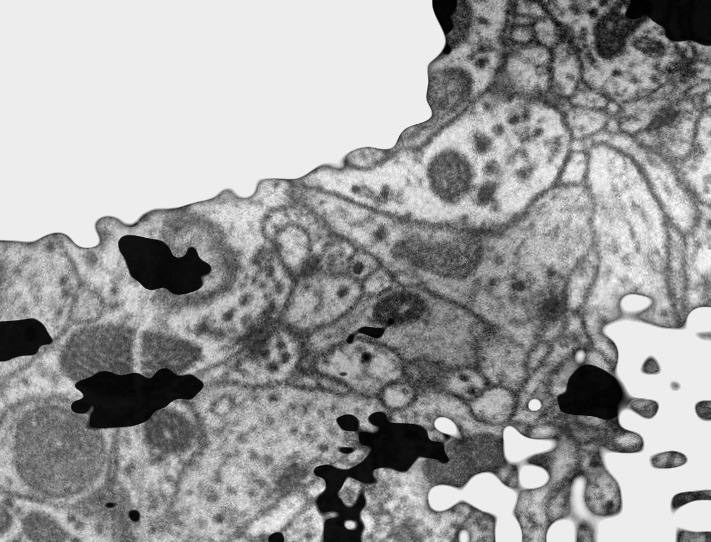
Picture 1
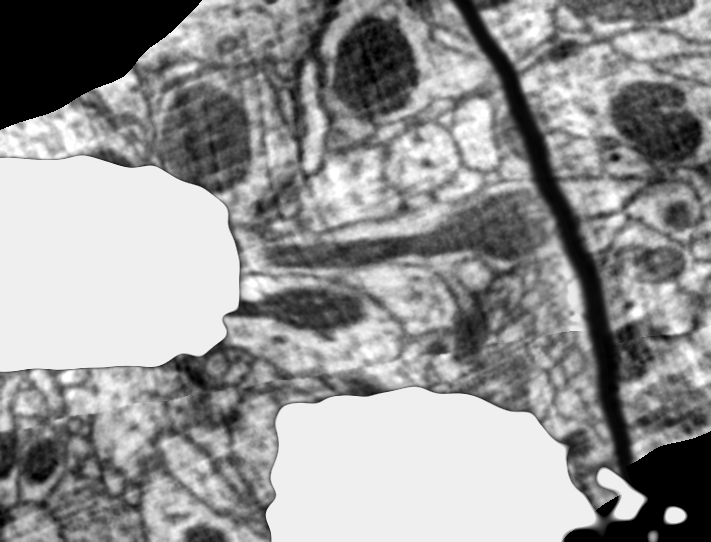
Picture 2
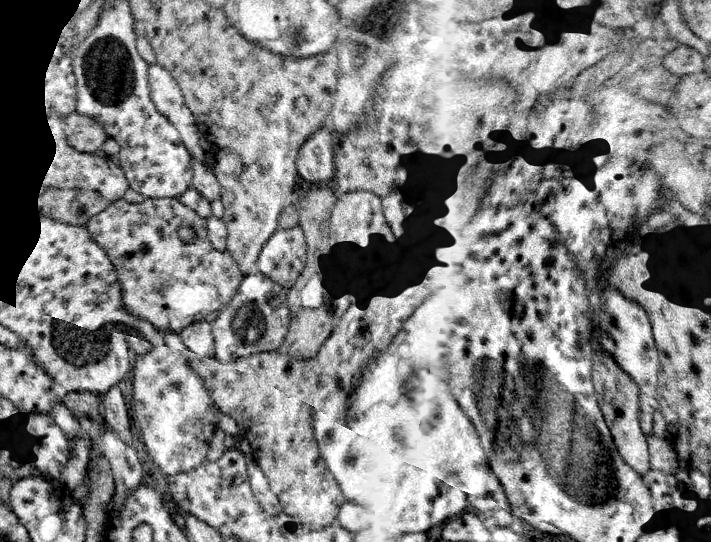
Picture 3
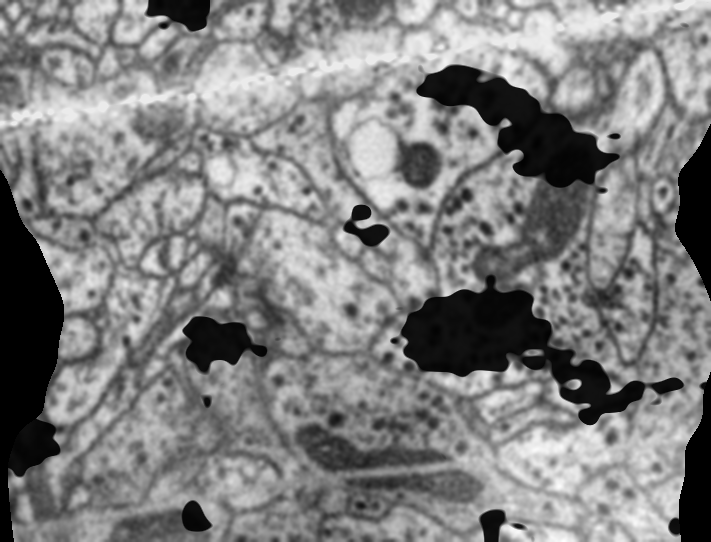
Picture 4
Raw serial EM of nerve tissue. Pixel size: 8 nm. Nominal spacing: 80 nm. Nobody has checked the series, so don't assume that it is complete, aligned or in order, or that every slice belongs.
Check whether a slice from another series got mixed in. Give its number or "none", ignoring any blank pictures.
2

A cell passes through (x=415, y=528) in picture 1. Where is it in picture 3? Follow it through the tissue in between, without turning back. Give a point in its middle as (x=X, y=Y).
(x=175, y=282)

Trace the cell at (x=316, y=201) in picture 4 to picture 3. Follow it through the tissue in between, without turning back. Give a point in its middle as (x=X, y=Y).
(x=257, y=319)

